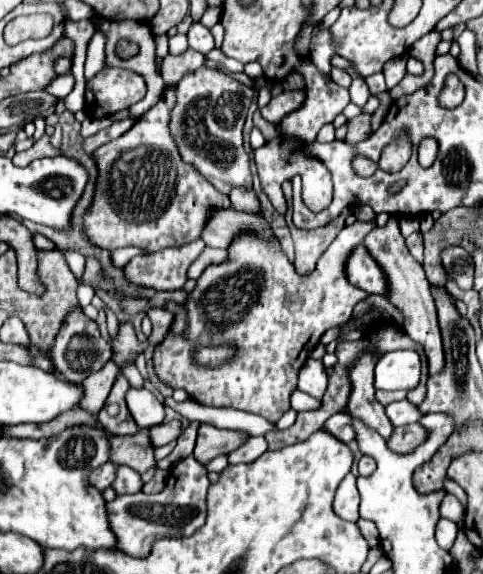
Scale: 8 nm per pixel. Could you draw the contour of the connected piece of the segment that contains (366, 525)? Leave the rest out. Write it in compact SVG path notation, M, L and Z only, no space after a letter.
M358 519L358 529L360 529L360 533L364 535L364 539L368 541L368 545L370 547L376 547L376 545L380 545L380 533L378 533L378 527L376 527L376 523L374 521L368 521L368 519Z

